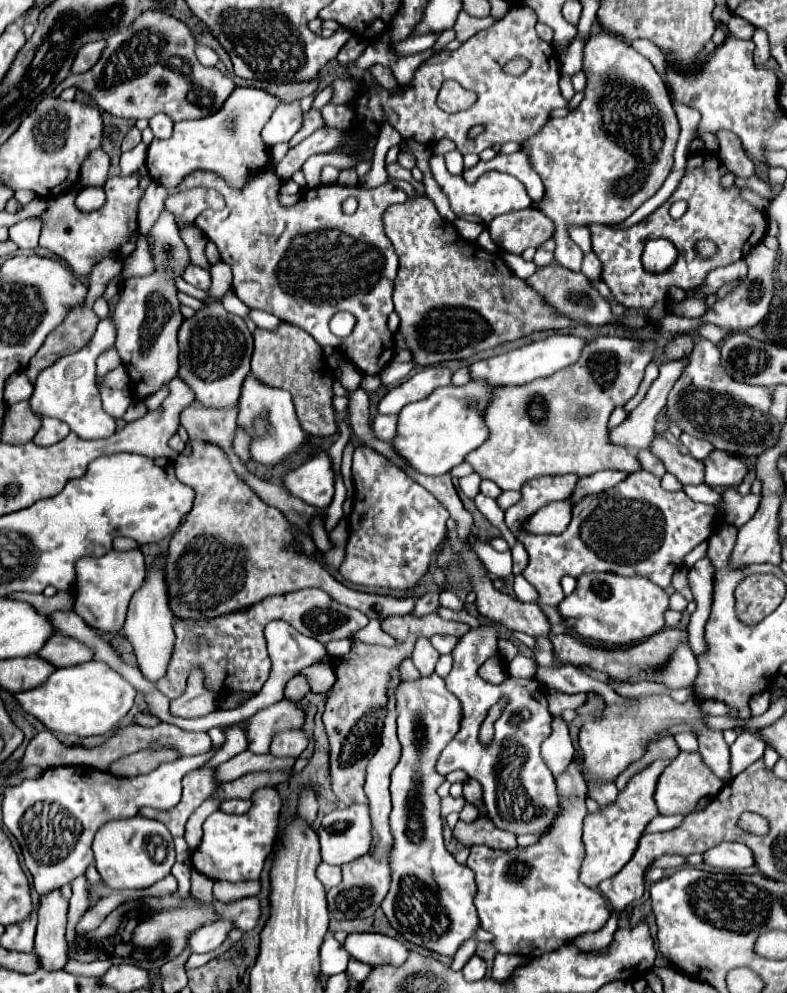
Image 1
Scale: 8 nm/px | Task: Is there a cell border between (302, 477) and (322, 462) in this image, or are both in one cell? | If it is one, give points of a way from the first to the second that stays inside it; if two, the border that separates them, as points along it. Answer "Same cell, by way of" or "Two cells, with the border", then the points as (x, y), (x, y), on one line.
Same cell, by way of (311, 468)

